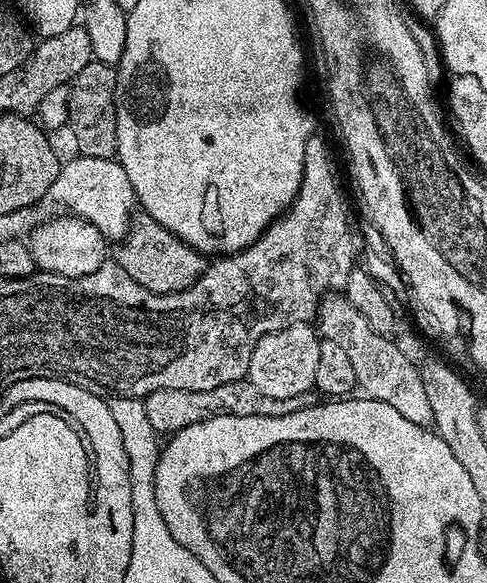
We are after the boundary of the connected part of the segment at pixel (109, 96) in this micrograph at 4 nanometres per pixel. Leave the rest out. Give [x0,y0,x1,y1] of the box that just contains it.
[69,61,117,158]

